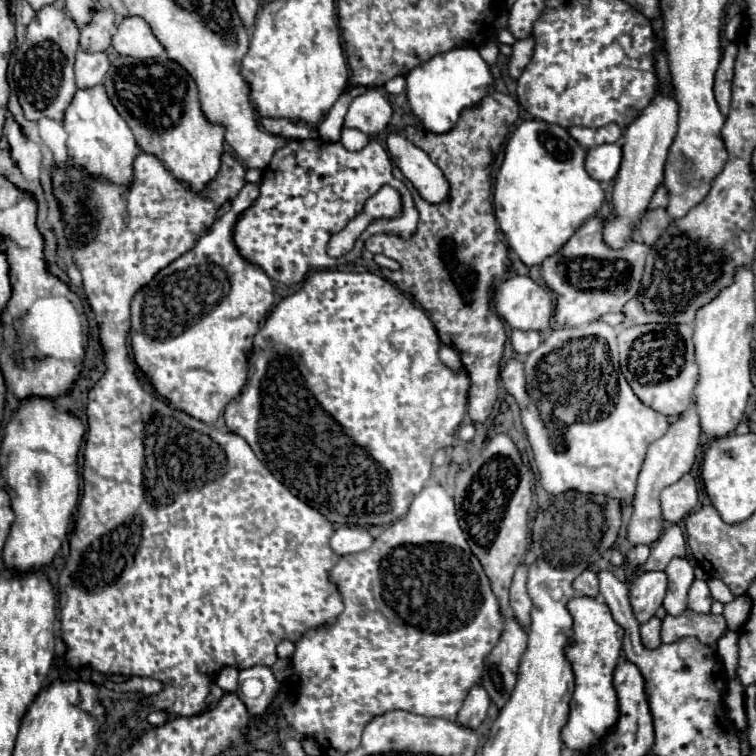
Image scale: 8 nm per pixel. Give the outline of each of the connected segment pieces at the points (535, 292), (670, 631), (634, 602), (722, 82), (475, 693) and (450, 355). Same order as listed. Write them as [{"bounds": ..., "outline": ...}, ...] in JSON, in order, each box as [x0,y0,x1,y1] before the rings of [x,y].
[{"bounds":[496,276,554,332],"outline":[[[514,276],[500,284],[496,310],[514,330],[546,332],[554,304],[550,294],[530,276]]]},{"bounds":[662,610,726,644],"outline":[[[692,610],[682,612],[680,616],[666,616],[662,622],[662,642],[670,644],[684,636],[694,636],[702,644],[714,644],[726,632],[724,616],[698,614]]]},{"bounds":[630,572,666,624],"outline":[[[644,572],[630,584],[630,606],[640,624],[648,622],[662,606],[666,586],[664,572]]]},{"bounds":[714,44,738,116],"outline":[[[728,44],[724,48],[720,66],[716,70],[716,80],[714,80],[714,94],[716,94],[716,102],[720,106],[720,112],[726,116],[728,108],[730,108],[730,88],[732,88],[732,76],[734,76],[734,60],[736,60],[738,48],[736,44]]]},{"bounds":[458,684,490,730],"outline":[[[482,684],[472,686],[462,708],[460,708],[460,712],[458,712],[458,722],[462,726],[476,730],[482,724],[482,720],[486,718],[488,704],[490,704],[490,698],[488,698],[488,692],[484,690],[484,686]]]},{"bounds":[440,346,464,372],"outline":[[[440,346],[440,360],[454,372],[464,372],[462,360],[458,358],[458,354],[454,350],[450,350],[448,346]]]}]

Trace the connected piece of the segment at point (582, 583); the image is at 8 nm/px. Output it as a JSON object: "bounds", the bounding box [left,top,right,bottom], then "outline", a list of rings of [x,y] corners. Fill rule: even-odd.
{"bounds":[574,570,598,596],"outline":[[[584,570],[576,580],[574,580],[574,590],[576,594],[582,596],[598,596],[598,578],[592,570]]]}

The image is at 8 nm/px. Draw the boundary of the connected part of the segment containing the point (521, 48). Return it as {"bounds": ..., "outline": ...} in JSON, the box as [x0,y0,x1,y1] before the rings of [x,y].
{"bounds":[508,36,534,78],"outline":[[[532,36],[518,40],[512,46],[512,56],[510,56],[510,62],[508,62],[508,72],[510,72],[512,78],[518,78],[522,74],[522,70],[530,62],[532,54],[534,54],[534,38]]]}

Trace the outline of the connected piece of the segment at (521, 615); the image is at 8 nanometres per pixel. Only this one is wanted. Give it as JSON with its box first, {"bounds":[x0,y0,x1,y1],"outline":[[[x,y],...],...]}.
{"bounds":[510,566,532,626],"outline":[[[518,566],[512,578],[512,586],[510,586],[510,608],[514,610],[512,616],[518,618],[518,622],[522,622],[522,626],[530,626],[530,610],[532,610],[532,600],[526,592],[526,576],[528,576],[528,568],[526,566]]]}

